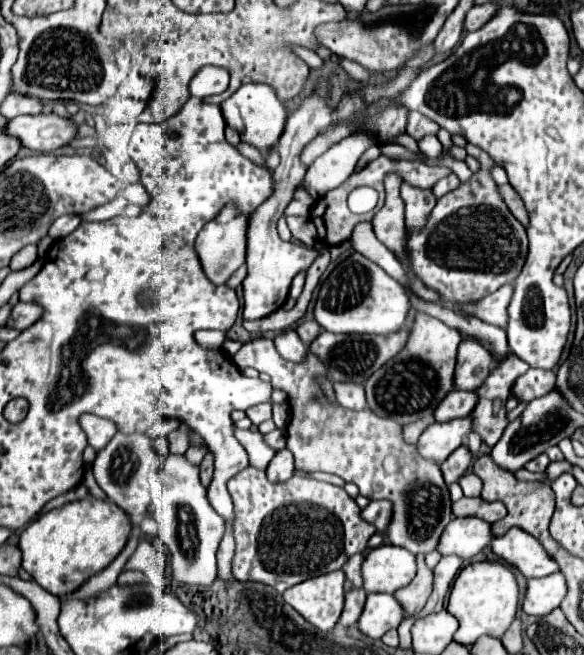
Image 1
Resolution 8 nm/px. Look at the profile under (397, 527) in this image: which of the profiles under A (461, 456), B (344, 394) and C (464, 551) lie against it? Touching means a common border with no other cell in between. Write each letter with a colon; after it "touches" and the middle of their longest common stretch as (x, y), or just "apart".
A: touches (443, 475)
B: touches (351, 409)
C: touches (443, 531)

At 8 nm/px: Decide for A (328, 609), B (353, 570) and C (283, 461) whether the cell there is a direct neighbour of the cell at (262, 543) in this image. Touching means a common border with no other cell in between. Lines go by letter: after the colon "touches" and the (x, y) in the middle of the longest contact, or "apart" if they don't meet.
A: touches (312, 578)
B: touches (349, 558)
C: touches (274, 482)

